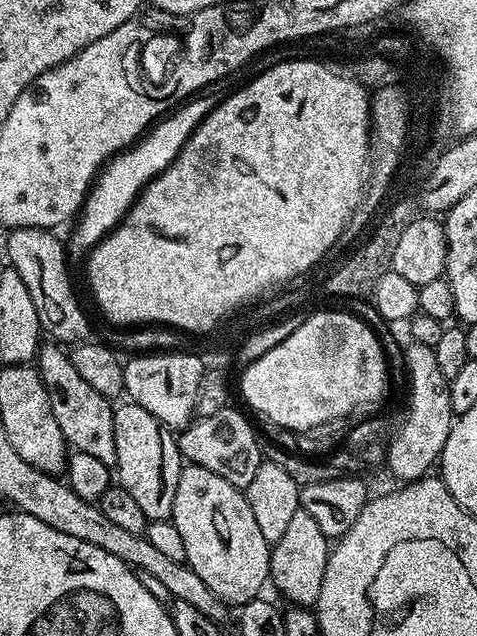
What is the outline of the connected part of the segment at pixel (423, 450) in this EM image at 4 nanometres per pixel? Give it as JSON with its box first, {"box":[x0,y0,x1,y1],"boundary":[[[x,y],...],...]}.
{"box":[385,341,456,483],"boundary":[[[410,341],[405,346],[406,371],[405,380],[410,380],[410,406],[406,409],[406,418],[397,426],[386,455],[385,468],[398,483],[413,483],[427,476],[430,469],[439,464],[444,443],[450,434],[450,427],[456,415],[450,406],[450,383],[448,378],[440,375],[440,367],[436,363],[436,355],[432,347],[424,347],[424,343]]]}

